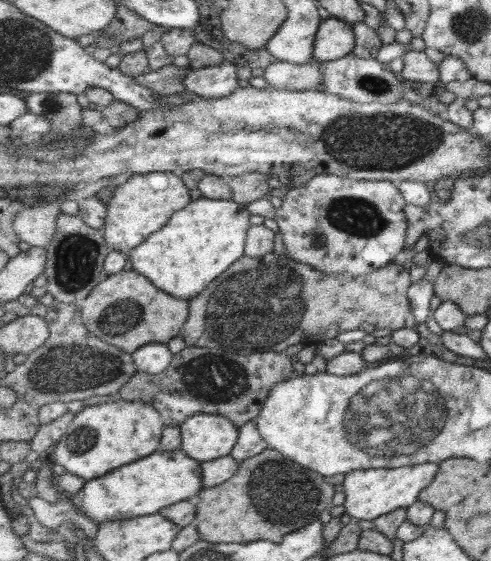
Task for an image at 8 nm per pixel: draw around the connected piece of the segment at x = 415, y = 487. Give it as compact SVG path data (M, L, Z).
M428 462L412 467L370 468L352 471L344 481L346 513L353 518L353 521L370 520L373 522L396 509L411 507L419 501L422 491L432 484L438 468L438 464Z

